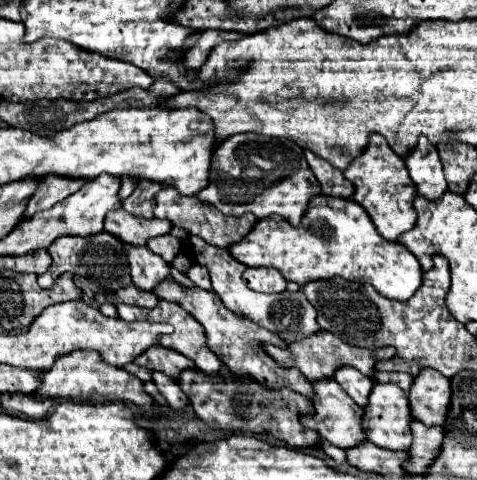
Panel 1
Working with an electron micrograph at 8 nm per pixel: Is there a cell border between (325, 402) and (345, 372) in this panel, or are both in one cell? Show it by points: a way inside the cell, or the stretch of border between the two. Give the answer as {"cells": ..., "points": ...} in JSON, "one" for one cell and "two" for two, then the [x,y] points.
{"cells":"two","points":[[333,379],[338,382],[338,385],[360,407],[364,408]]}

